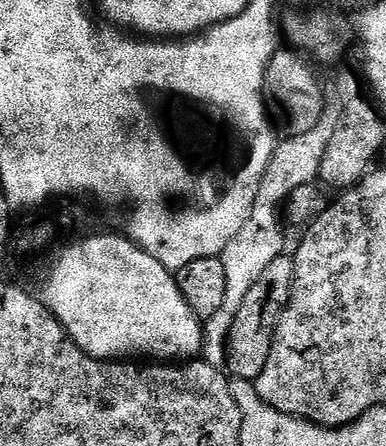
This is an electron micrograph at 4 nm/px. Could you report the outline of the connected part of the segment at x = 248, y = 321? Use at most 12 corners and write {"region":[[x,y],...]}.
{"region":[[294,258],[258,277],[228,334],[227,372],[254,381],[290,301]]}

